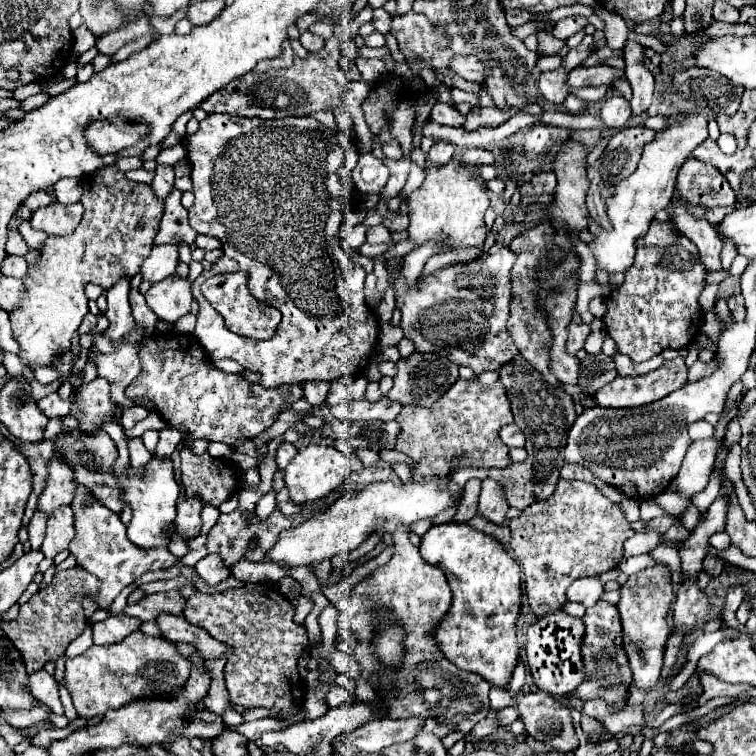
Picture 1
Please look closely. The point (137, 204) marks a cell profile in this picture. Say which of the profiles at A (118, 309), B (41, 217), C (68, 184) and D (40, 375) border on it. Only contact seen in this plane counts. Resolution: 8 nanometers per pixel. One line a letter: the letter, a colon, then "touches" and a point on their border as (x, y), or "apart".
A: touches (116, 282)
B: touches (76, 224)
C: touches (82, 190)
D: touches (44, 367)

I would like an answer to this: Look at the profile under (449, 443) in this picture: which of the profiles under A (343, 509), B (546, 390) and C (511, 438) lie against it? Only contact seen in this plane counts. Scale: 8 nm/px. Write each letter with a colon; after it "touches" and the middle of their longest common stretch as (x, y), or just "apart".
A: touches (425, 481)
B: touches (508, 400)
C: touches (500, 436)

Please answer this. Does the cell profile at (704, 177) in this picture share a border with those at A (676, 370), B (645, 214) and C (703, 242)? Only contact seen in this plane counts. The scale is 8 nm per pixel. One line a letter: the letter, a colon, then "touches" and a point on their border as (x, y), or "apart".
A: apart
B: touches (678, 172)
C: touches (679, 195)

